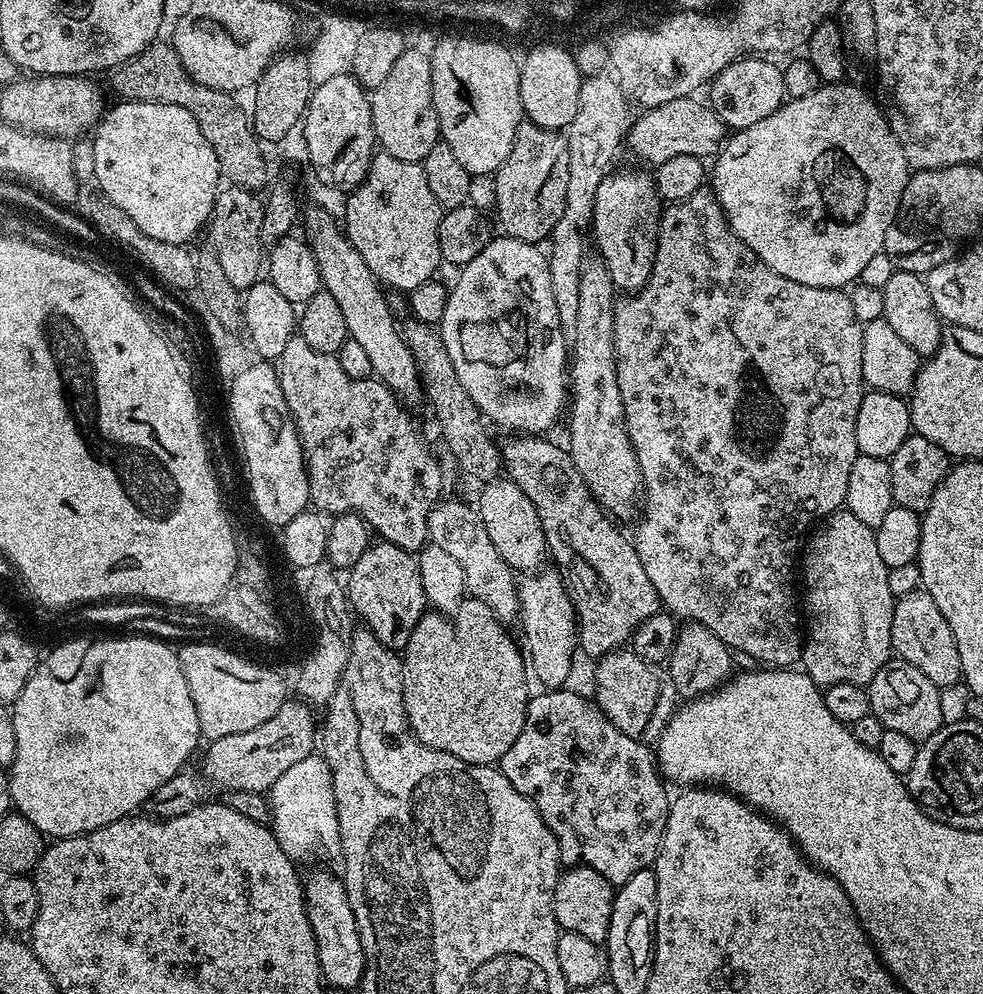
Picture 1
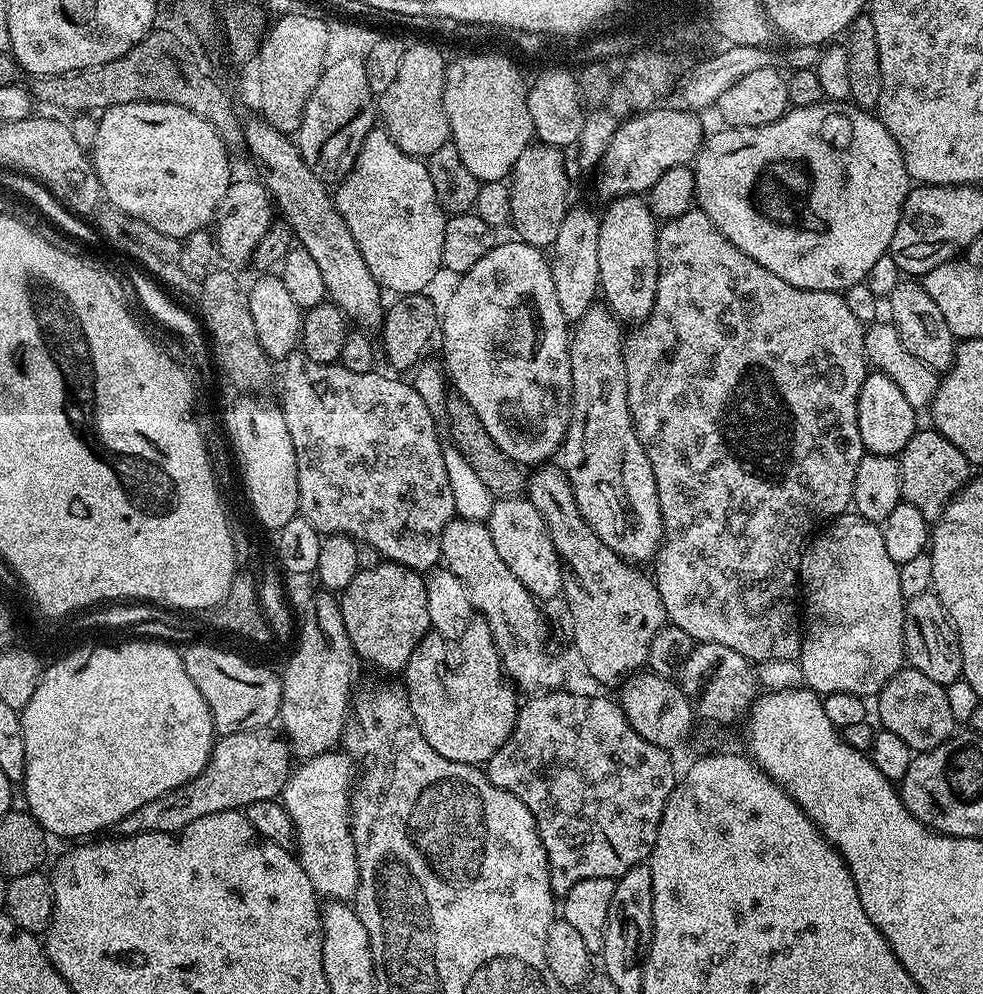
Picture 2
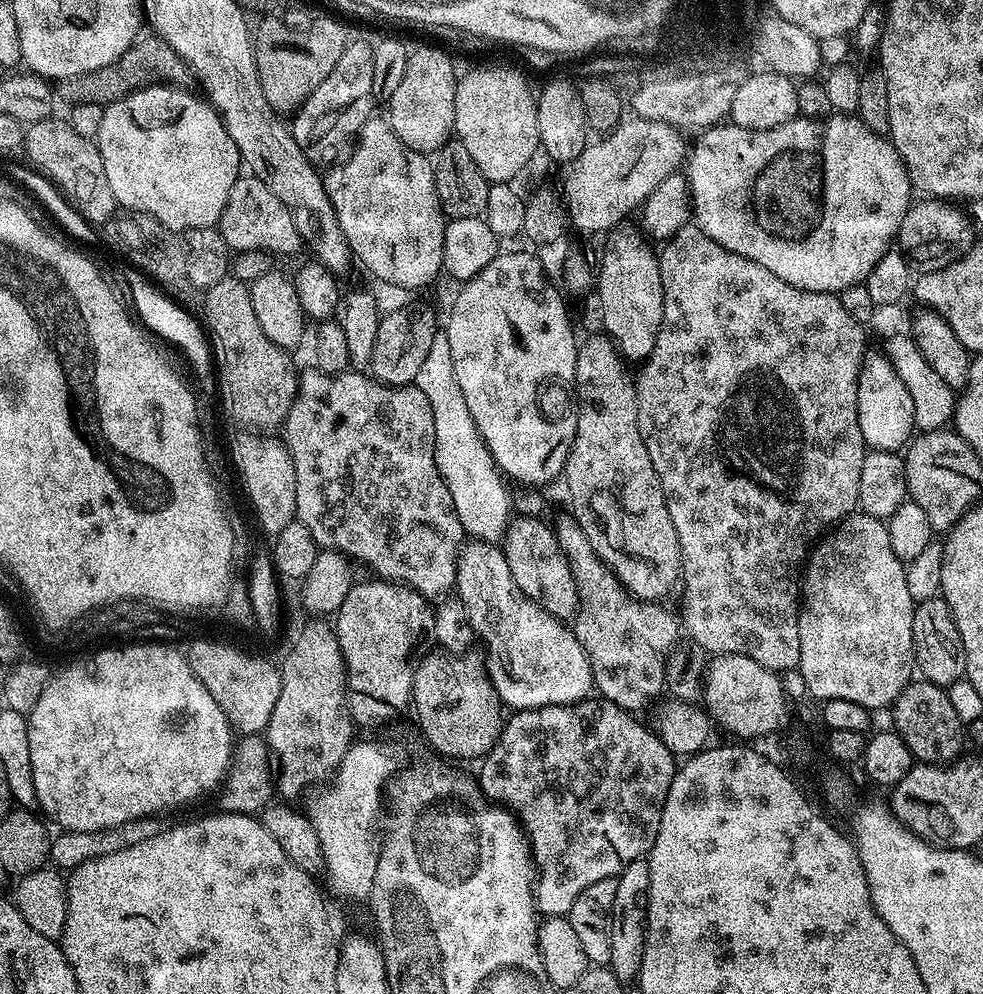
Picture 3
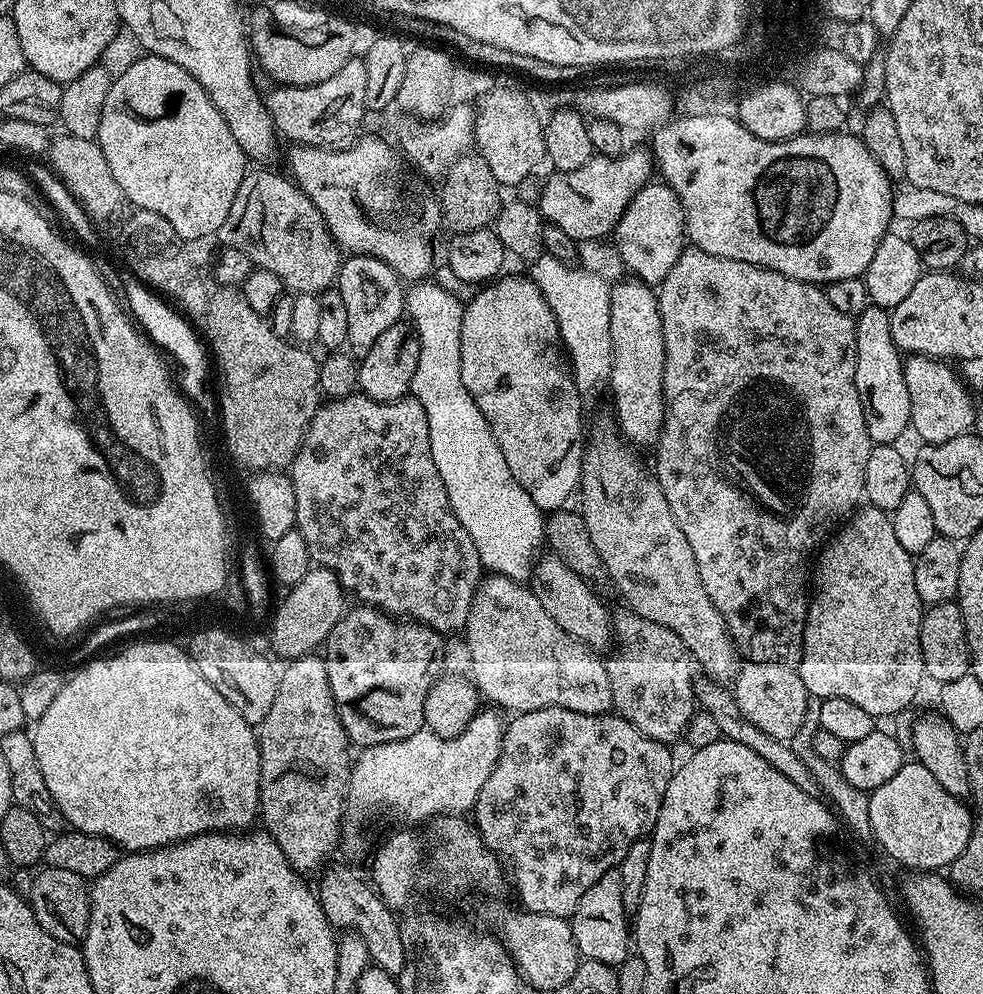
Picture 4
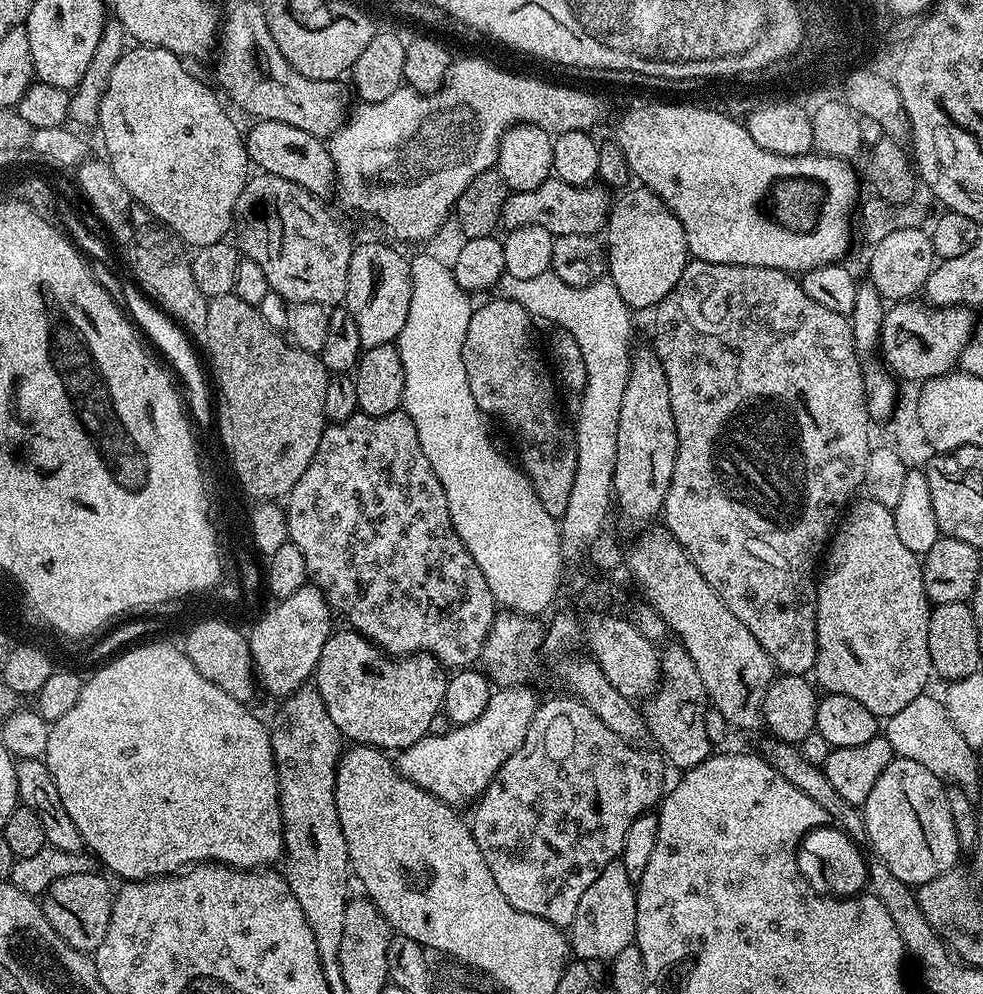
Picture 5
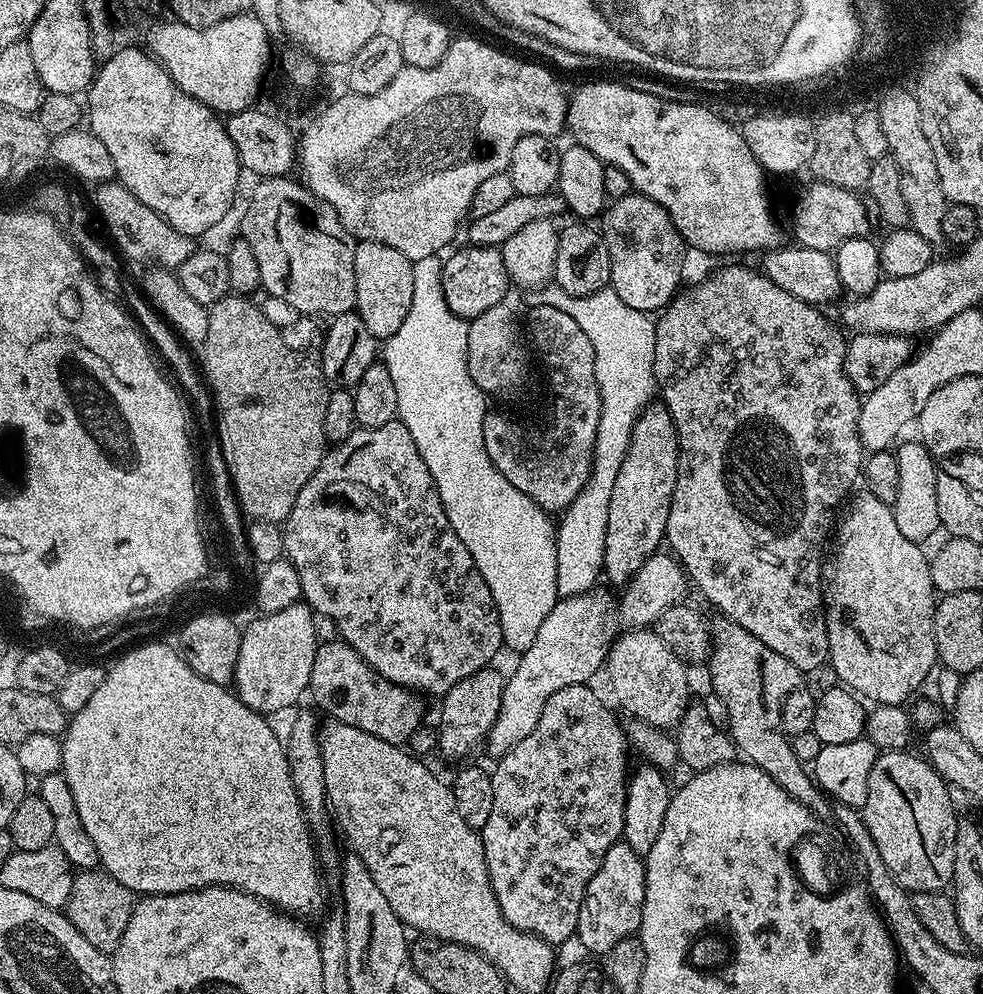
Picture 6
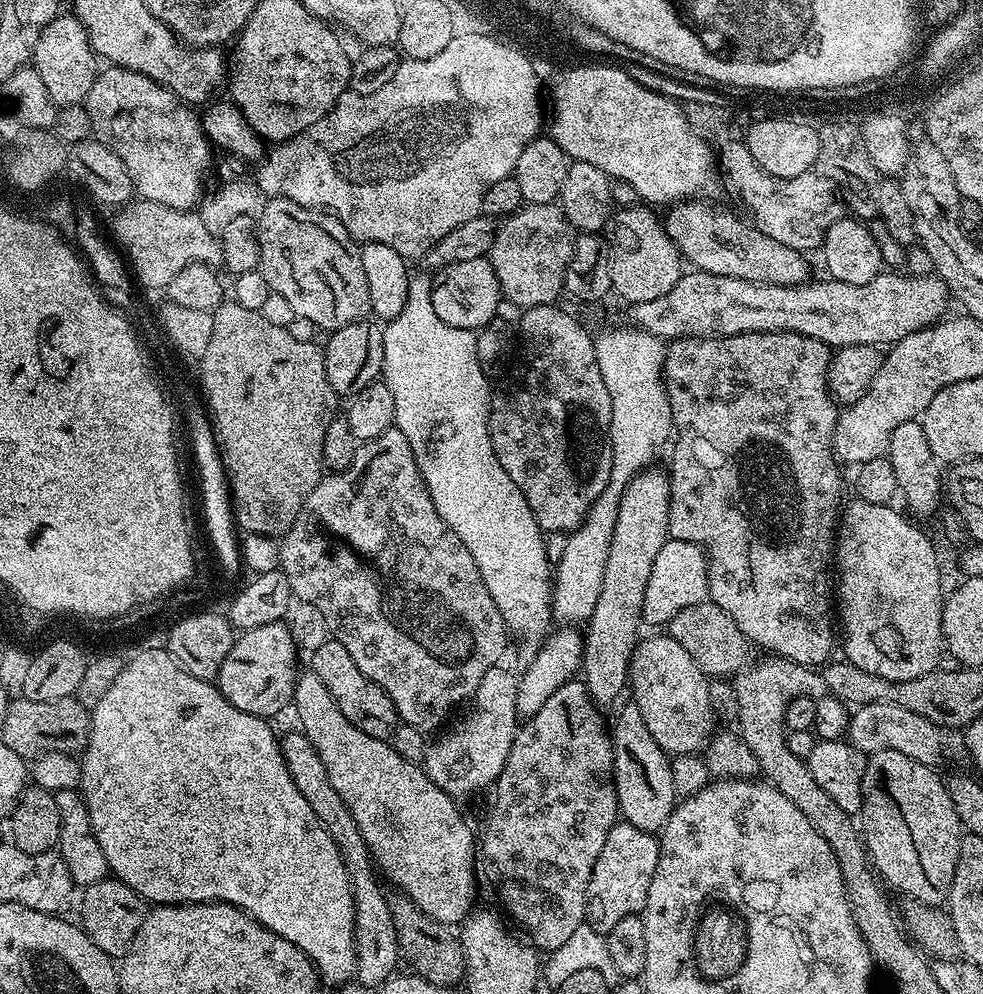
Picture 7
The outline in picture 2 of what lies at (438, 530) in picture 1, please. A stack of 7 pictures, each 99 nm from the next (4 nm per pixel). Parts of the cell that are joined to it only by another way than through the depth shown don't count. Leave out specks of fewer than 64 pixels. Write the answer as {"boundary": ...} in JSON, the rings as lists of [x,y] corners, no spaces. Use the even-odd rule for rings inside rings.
{"boundary":[[[453,518],[440,535],[440,550],[446,568],[465,584],[473,609],[490,626],[504,675],[517,689],[525,688],[528,694],[559,689],[563,685],[560,683],[564,680],[564,668],[548,653],[538,601],[510,574],[510,566],[494,550],[494,538],[490,538],[487,523]]]}

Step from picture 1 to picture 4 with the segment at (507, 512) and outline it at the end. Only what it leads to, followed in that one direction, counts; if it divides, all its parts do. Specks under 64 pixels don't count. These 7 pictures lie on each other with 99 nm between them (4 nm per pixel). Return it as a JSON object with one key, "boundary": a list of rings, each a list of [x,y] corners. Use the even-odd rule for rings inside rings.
{"boundary":[[[555,554],[537,559],[531,572],[530,587],[533,594],[542,602],[546,614],[566,630],[576,640],[581,640],[585,646],[593,650],[611,649],[614,644],[614,620],[608,616],[608,608],[596,597],[591,583],[580,577]]]}

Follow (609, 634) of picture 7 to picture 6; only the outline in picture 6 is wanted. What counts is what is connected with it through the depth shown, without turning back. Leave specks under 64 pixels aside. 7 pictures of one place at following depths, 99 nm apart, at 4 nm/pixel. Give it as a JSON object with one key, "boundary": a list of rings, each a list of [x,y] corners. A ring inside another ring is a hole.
{"boundary":[[[662,402],[647,404],[634,422],[628,449],[624,451],[624,461],[618,470],[618,478],[614,480],[614,490],[610,490],[610,518],[606,522],[603,575],[606,580],[608,576],[609,582],[616,584],[615,586],[627,584],[629,578],[638,570],[642,570],[644,563],[654,553],[661,551],[666,540],[670,502],[678,478],[679,461],[680,443],[670,410]]]}

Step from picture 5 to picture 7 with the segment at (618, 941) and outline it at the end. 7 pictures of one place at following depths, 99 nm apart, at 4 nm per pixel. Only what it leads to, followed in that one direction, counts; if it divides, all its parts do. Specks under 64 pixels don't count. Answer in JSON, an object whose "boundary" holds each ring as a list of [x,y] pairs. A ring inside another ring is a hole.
{"boundary":[[[618,822],[606,834],[606,843],[594,862],[594,870],[588,883],[587,924],[595,932],[606,934],[622,922],[622,918],[640,916],[646,906],[646,894],[650,894],[650,882],[654,879],[654,870],[658,870],[659,839],[638,826]]]}

